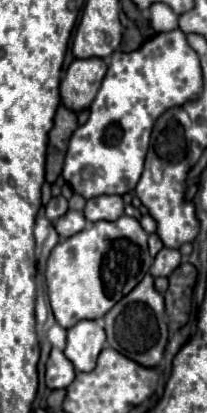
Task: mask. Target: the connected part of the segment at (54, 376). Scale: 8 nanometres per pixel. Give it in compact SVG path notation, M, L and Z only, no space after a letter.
M52 349L50 359L46 363L46 385L50 389L64 389L74 381L74 377L76 369L72 361L60 349Z

